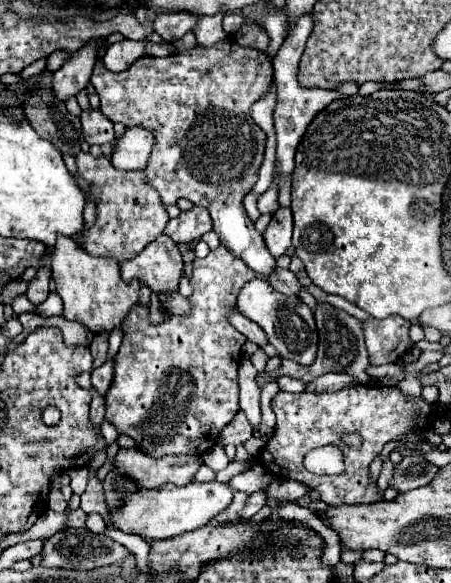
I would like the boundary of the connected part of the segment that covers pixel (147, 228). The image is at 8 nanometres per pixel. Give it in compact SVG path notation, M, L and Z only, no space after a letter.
M77 153L75 163L79 175L89 183L89 189L83 189L83 193L87 201L95 203L97 209L95 223L87 231L83 231L81 237L85 251L93 255L111 255L117 261L123 261L123 259L131 259L147 243L155 241L163 233L169 215L161 205L155 189L151 189L143 181L143 173L119 171L111 165L107 157L95 159L89 153Z

